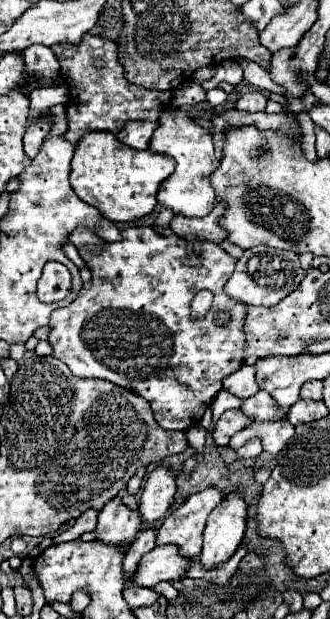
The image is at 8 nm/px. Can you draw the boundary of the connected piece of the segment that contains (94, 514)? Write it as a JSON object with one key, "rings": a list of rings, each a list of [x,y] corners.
{"rings":[[[88,509],[86,513],[82,513],[82,515],[76,519],[74,527],[70,527],[70,529],[64,531],[64,533],[60,533],[60,535],[56,537],[56,541],[58,541],[58,543],[60,543],[60,541],[72,541],[72,539],[78,539],[84,531],[94,531],[94,529],[96,529],[96,519],[98,519],[98,511]]]}

